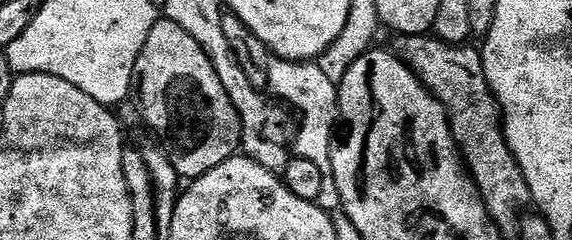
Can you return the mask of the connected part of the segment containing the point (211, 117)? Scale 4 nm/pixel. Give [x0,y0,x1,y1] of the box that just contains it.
[133,18,242,181]

